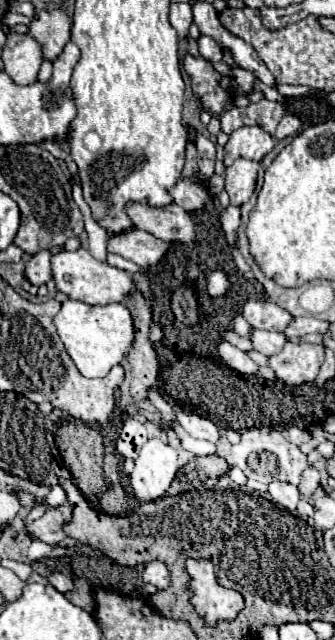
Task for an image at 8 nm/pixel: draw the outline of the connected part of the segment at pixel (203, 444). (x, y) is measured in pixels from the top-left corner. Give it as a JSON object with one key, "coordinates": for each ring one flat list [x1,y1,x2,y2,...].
{"coordinates":[[179,422,174,423,174,432,181,441,183,448,192,452,196,456,206,456,215,453,215,445,206,440,195,439,186,433]]}

